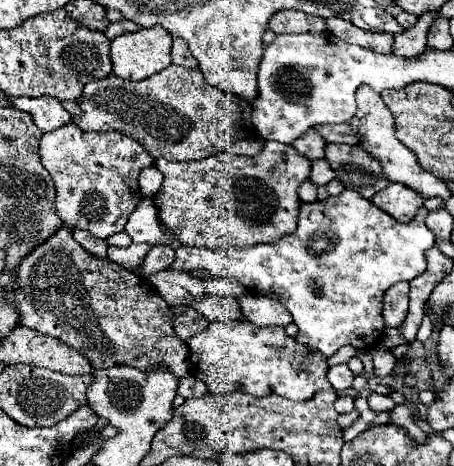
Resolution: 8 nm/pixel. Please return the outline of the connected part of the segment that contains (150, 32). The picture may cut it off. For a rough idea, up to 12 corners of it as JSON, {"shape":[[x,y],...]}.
{"shape":[[162,26],[112,40],[114,74],[144,80],[172,64]]}

